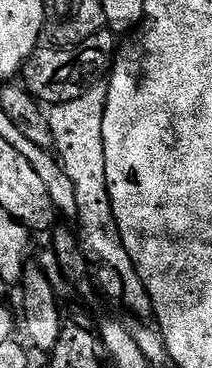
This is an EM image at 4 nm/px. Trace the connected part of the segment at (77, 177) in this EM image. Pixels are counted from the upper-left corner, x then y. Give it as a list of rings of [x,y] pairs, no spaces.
[[[102,81],[87,89],[75,101],[58,103],[48,112],[50,127],[54,133],[54,148],[65,166],[65,172],[75,185],[79,209],[76,213],[82,229],[79,239],[84,254],[102,266],[113,267],[123,276],[124,297],[122,304],[137,317],[149,320],[154,316],[153,302],[146,293],[142,279],[131,261],[115,221],[114,207],[111,205],[110,189],[105,172],[105,150],[103,149],[103,113],[107,113],[109,84]]]

